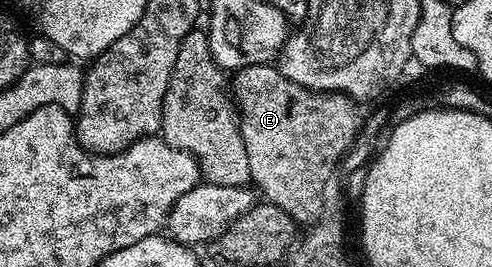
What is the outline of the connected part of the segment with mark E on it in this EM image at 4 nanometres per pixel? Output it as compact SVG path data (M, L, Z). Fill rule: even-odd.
M276 65L248 66L236 71L231 78L231 93L241 119L243 148L247 148L249 181L264 201L283 208L287 216L299 224L312 224L323 212L323 190L334 181L342 158L357 139L362 115L357 115L358 103L347 94L308 90L295 84Z

